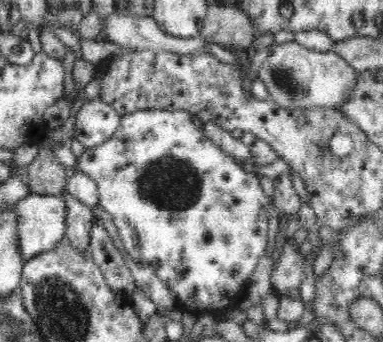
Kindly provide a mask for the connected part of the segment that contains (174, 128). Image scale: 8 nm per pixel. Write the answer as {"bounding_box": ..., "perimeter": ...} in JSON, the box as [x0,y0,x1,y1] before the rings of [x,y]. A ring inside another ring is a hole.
{"bounding_box":[76,110,269,311],"perimeter":[[[140,110],[131,114],[123,114],[119,127],[115,129],[113,137],[99,143],[94,147],[86,147],[81,157],[77,159],[76,170],[85,173],[97,182],[99,190],[99,203],[113,216],[118,236],[125,247],[125,251],[135,263],[156,265],[156,274],[167,285],[177,300],[188,307],[208,307],[212,311],[223,311],[230,303],[237,303],[241,299],[241,288],[250,283],[251,273],[257,269],[257,264],[263,257],[267,247],[267,235],[269,235],[269,198],[263,194],[260,177],[255,172],[249,172],[242,168],[241,163],[228,157],[220,147],[209,138],[205,138],[203,130],[197,128],[194,117],[189,111],[176,110]]]}

